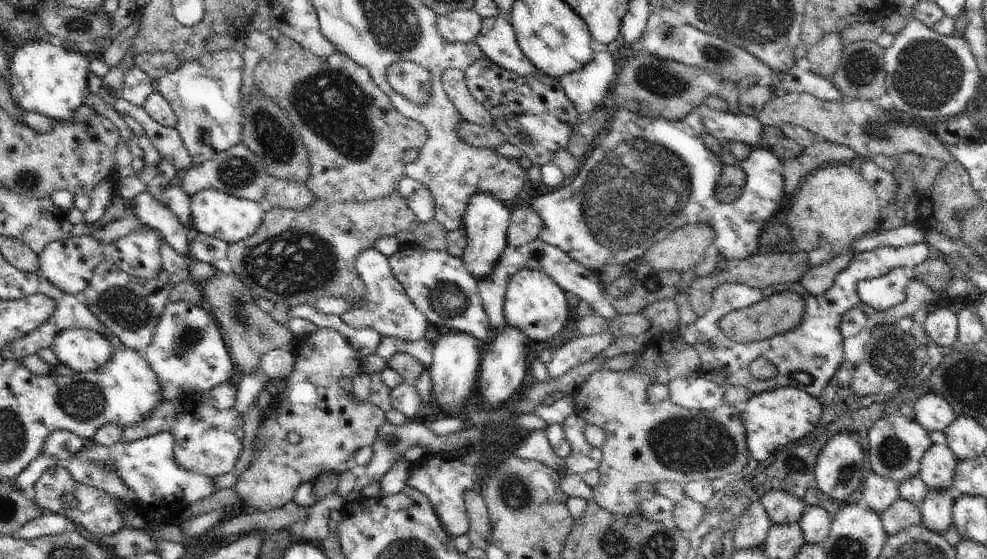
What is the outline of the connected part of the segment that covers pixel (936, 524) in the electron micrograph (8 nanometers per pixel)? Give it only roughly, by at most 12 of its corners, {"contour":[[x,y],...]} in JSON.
{"contour":[[929,489],[921,523],[944,534],[959,490]]}

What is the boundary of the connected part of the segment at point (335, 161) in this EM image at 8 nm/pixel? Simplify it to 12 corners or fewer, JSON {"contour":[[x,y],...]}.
{"contour":[[280,34],[253,70],[318,199],[399,190],[430,128],[363,66]]}

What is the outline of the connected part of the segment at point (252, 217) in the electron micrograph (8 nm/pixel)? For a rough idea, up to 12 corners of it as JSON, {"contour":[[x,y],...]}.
{"contour":[[212,189],[191,196],[191,226],[229,245],[261,228],[268,206]]}

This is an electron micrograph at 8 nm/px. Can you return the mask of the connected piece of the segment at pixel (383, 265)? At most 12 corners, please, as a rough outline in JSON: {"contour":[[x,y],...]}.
{"contour":[[374,246],[357,256],[365,295],[341,317],[352,328],[418,340],[429,320]]}

